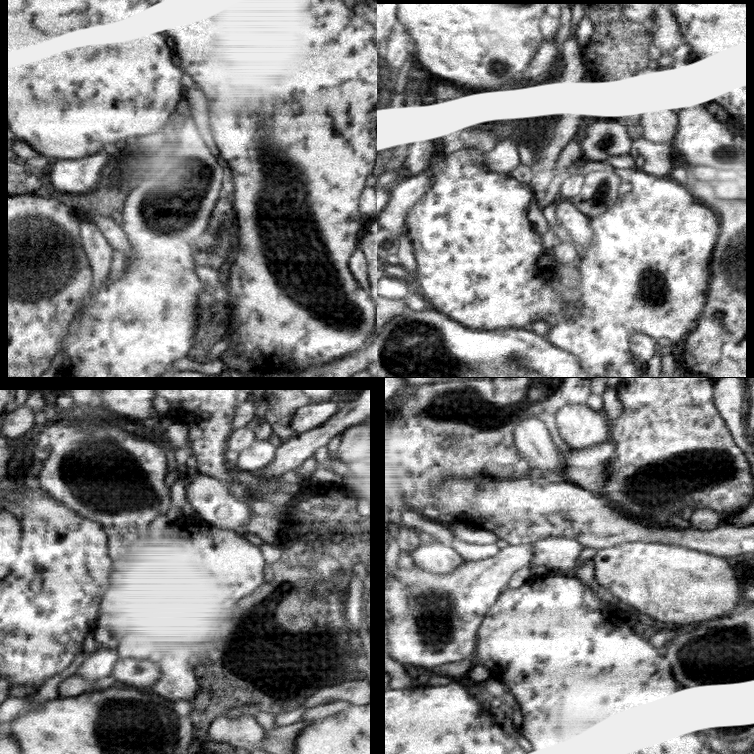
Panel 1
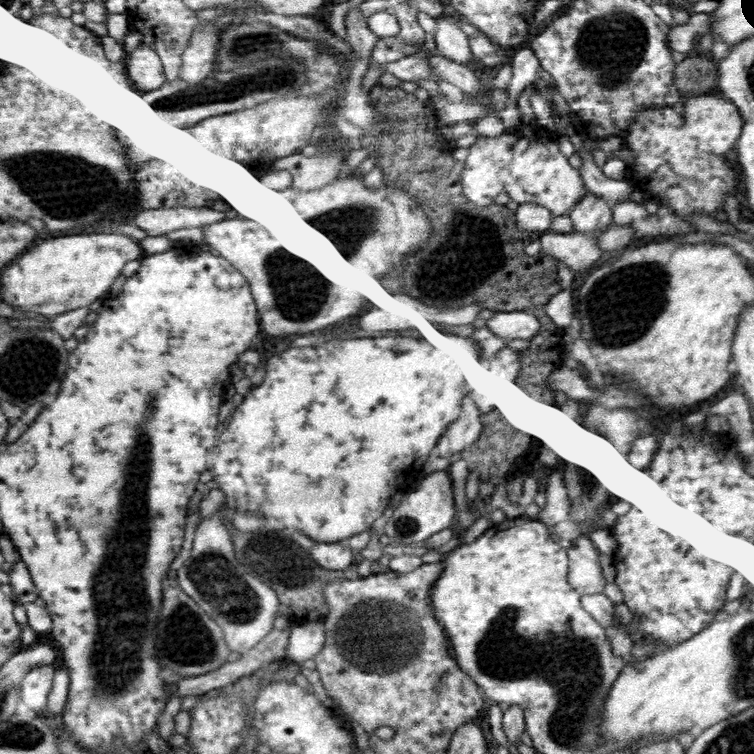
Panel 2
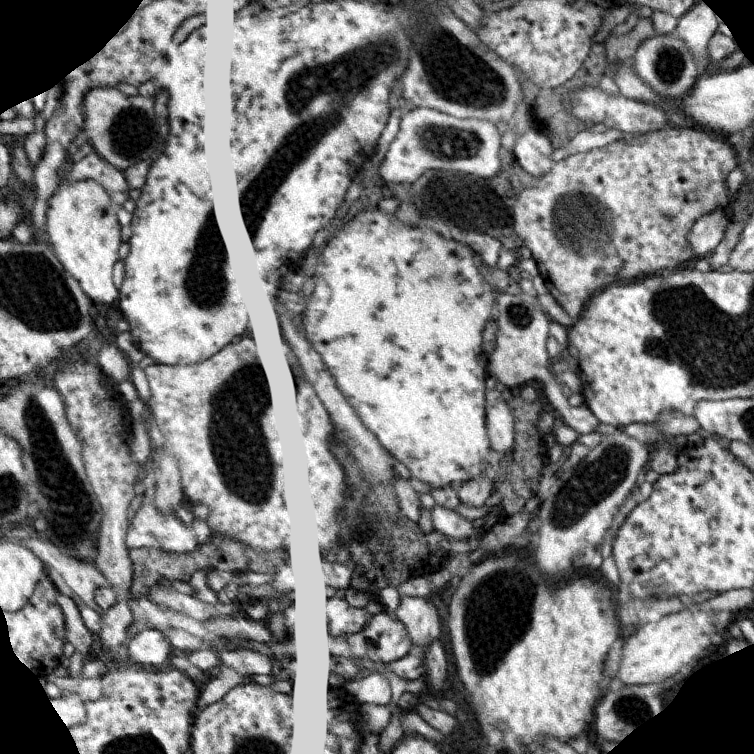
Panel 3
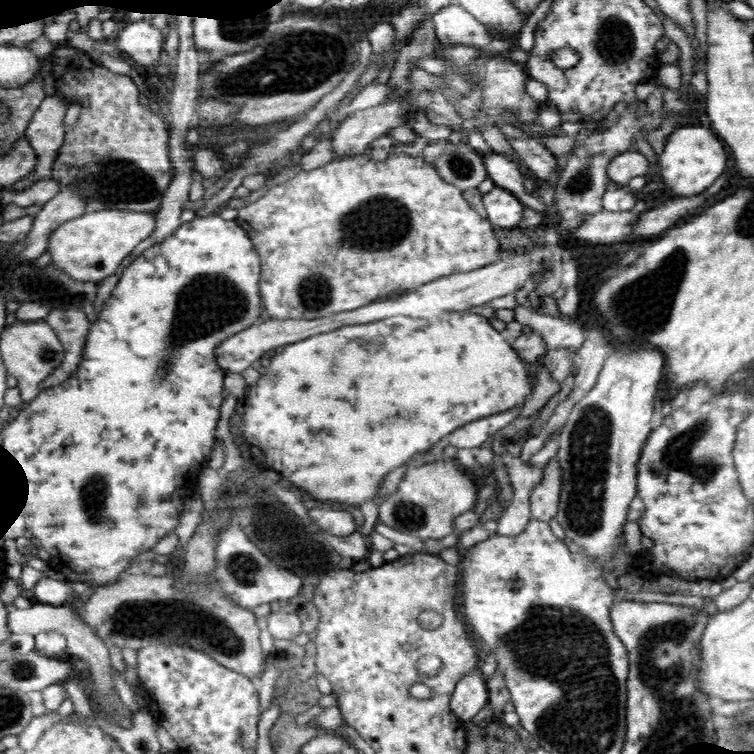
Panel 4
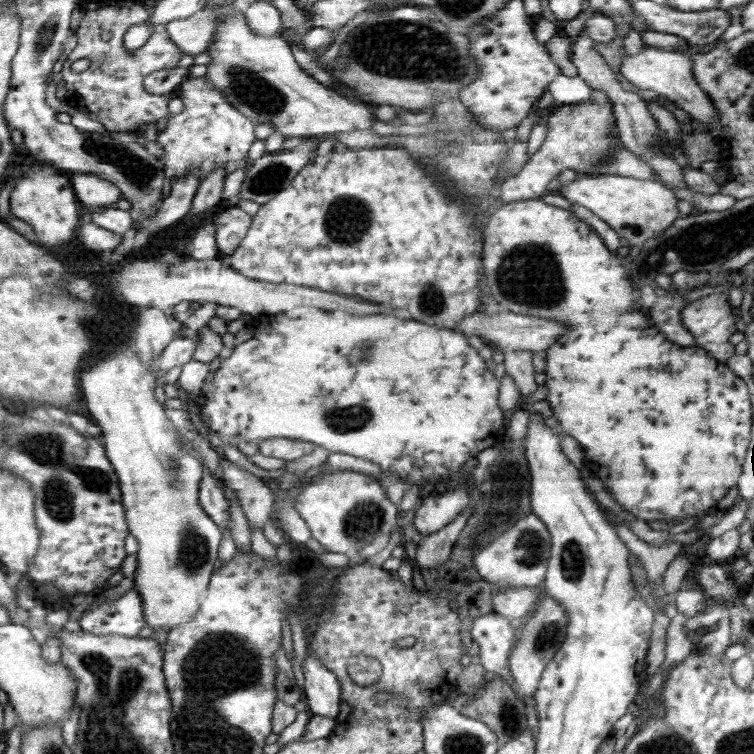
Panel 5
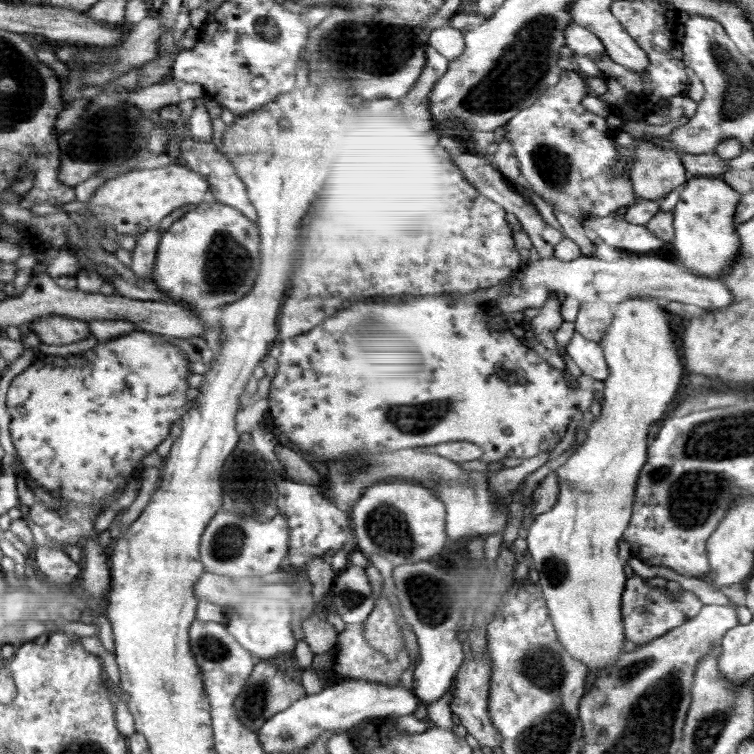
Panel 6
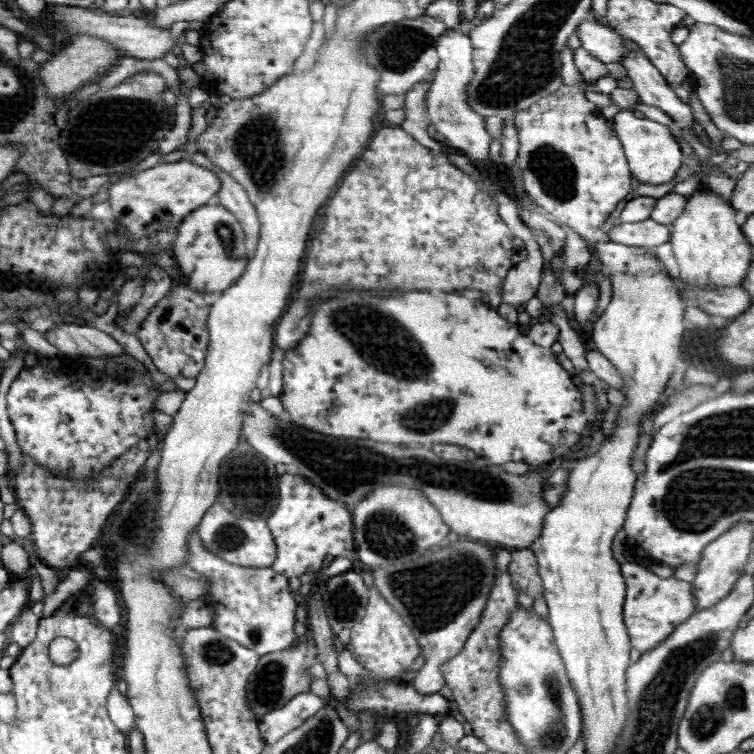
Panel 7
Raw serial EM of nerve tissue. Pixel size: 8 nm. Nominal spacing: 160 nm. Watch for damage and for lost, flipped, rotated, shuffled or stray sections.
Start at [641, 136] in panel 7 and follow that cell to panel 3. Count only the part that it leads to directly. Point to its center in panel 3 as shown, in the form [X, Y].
[375, 689]

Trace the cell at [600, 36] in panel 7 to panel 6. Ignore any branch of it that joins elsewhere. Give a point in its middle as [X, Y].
[581, 41]

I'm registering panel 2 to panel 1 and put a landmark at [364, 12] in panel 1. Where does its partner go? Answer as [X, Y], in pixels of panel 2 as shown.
[18, 436]

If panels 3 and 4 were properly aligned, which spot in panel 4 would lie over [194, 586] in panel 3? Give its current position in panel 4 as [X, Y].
[431, 116]

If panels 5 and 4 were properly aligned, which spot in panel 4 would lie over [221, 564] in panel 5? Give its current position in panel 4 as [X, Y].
[553, 545]

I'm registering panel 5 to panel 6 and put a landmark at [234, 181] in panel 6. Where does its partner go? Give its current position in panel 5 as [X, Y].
[519, 181]

